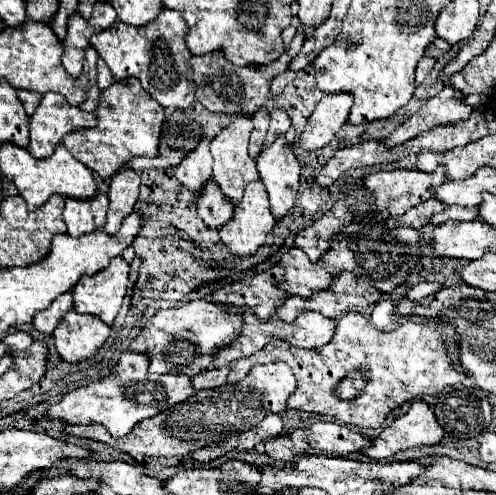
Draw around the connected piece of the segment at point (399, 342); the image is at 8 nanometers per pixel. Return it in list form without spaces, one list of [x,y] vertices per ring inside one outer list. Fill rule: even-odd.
[[[348,311],[338,321],[336,335],[332,337],[330,343],[316,347],[316,349],[298,349],[298,347],[292,347],[292,345],[276,339],[276,343],[268,343],[268,347],[264,351],[258,351],[256,355],[232,361],[228,383],[240,381],[250,371],[252,365],[284,361],[290,365],[290,369],[298,381],[296,391],[288,397],[288,403],[286,403],[288,409],[322,413],[322,415],[330,415],[330,417],[334,417],[342,423],[348,423],[348,425],[378,429],[384,423],[384,417],[394,407],[405,401],[420,399],[426,395],[436,395],[444,387],[461,383],[466,378],[464,372],[456,369],[450,363],[447,348],[441,336],[442,330],[437,325],[425,326],[413,321],[385,333],[372,327],[362,313]],[[358,367],[372,367],[364,393],[352,401],[340,401],[332,393],[336,387],[336,381],[340,381],[346,375],[346,371],[352,371]]]

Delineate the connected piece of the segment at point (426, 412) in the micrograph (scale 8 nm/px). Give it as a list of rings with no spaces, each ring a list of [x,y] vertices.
[[[414,401],[408,413],[396,417],[392,425],[372,439],[372,445],[364,447],[364,455],[372,459],[392,459],[394,453],[418,447],[418,445],[436,445],[444,437],[442,427],[438,425],[433,408],[424,401]]]

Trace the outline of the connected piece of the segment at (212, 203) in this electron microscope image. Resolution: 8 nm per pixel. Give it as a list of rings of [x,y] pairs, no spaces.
[[[214,181],[208,183],[208,187],[204,187],[204,195],[196,199],[196,205],[200,219],[210,227],[220,227],[228,223],[228,219],[234,213],[234,205],[228,203],[228,199],[224,199],[224,193],[216,187]]]

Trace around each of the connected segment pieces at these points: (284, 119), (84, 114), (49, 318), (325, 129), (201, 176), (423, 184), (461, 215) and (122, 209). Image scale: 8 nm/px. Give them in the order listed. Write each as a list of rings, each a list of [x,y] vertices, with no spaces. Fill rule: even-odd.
[[[272,109],[270,113],[270,129],[268,129],[268,139],[266,143],[272,143],[278,135],[284,135],[290,127],[290,117],[284,109]]]
[[[48,93],[42,97],[40,107],[30,117],[30,143],[32,157],[44,159],[54,153],[62,137],[80,127],[94,127],[96,117],[80,107],[70,105],[62,95]]]
[[[66,291],[64,295],[54,299],[50,307],[46,307],[44,311],[38,311],[34,315],[32,323],[40,333],[50,335],[54,331],[54,327],[58,325],[58,321],[64,317],[64,313],[70,311],[70,307],[72,307],[72,291]]]
[[[348,93],[340,95],[324,95],[316,109],[312,111],[310,119],[300,137],[300,145],[306,151],[316,151],[328,145],[340,127],[348,121],[348,113],[352,107],[352,97]]]
[[[204,135],[196,149],[176,165],[178,181],[192,193],[200,191],[202,185],[212,179],[212,155],[208,151],[208,143],[210,139]]]
[[[394,169],[372,173],[364,179],[364,185],[372,191],[378,209],[388,209],[392,217],[404,215],[410,207],[430,199],[430,187],[448,181],[442,169],[434,173],[412,171],[412,169]]]
[[[446,207],[442,213],[436,213],[430,217],[432,225],[442,225],[444,221],[472,221],[478,217],[478,207],[476,209],[466,209],[466,207]]]
[[[134,169],[118,171],[110,181],[110,207],[104,229],[108,233],[116,233],[120,229],[122,219],[134,211],[134,205],[138,201],[138,187],[140,187],[140,175]]]

